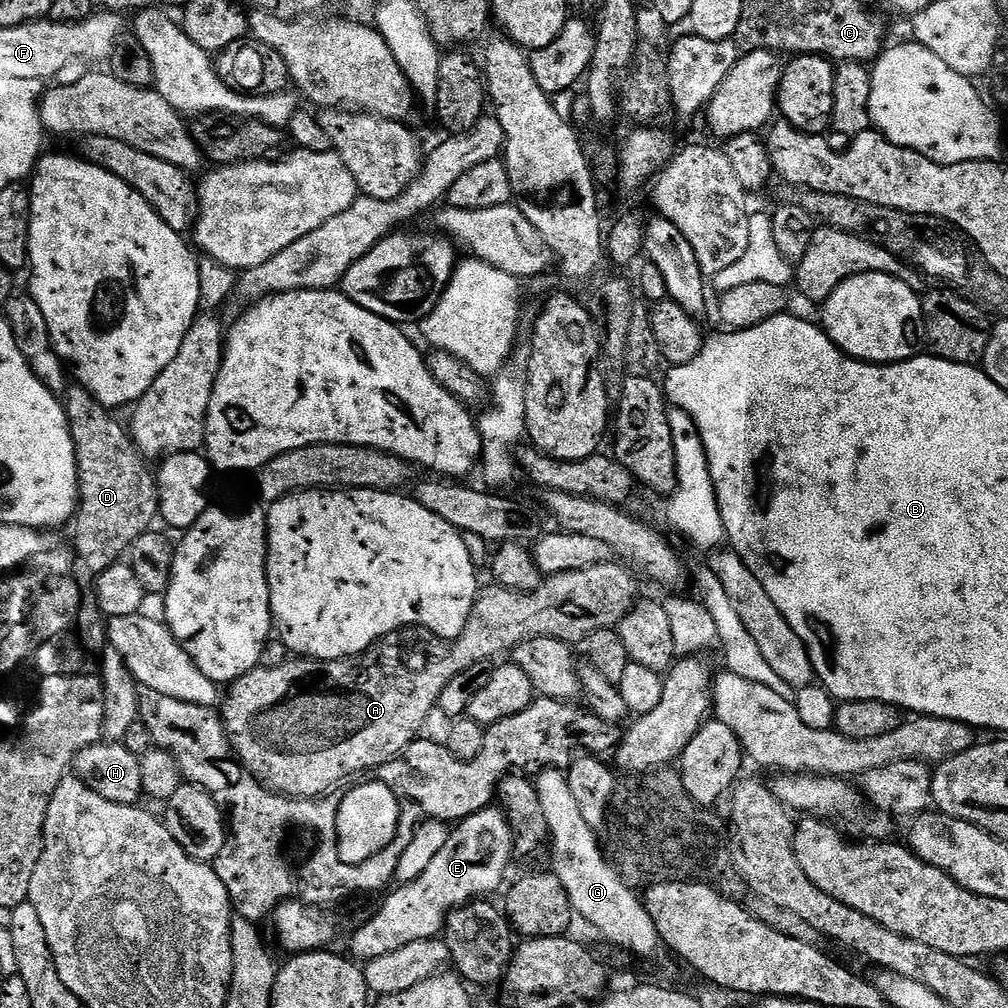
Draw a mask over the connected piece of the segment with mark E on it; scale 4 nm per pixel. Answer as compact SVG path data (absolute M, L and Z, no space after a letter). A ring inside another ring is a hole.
M489 806L473 816L467 816L451 829L446 846L431 859L430 866L420 877L393 887L383 897L384 905L353 934L351 955L357 961L367 962L393 953L410 942L439 937L455 908L491 897L491 892L505 887L504 875L512 858L512 827L499 807Z

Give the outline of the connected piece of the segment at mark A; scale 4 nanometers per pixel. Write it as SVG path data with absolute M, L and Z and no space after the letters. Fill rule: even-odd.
M605 562L595 564L589 568L582 570L566 570L562 574L554 574L547 577L540 585L536 592L519 592L513 588L501 588L499 586L491 586L492 588L481 587L479 589L476 601L472 607L472 616L466 622L464 633L453 640L444 640L437 636L435 631L428 626L409 626L400 628L396 632L391 632L389 636L372 645L367 653L361 655L359 659L345 658L337 660L335 663L325 662L323 660L310 660L307 658L288 658L285 664L272 664L256 668L253 672L247 672L242 678L232 681L226 692L226 699L222 704L222 719L227 728L228 735L231 737L231 745L234 747L235 753L240 754L239 759L243 761L248 768L251 769L253 775L260 780L260 783L267 785L272 792L283 797L291 798L321 798L327 796L333 790L339 789L339 784L343 780L348 780L351 776L356 776L359 772L375 770L382 767L386 762L396 759L407 749L413 740L421 735L420 732L424 728L424 723L428 720L428 715L433 711L437 711L440 703L440 695L442 690L446 690L446 686L450 686L450 678L454 678L458 674L462 674L462 670L470 670L470 666L478 666L478 662L483 660L495 661L496 656L500 656L503 652L511 653L520 647L525 640L534 640L538 636L549 636L555 640L565 642L573 642L572 640L587 641L589 636L595 634L603 628L615 629L621 622L622 618L626 618L626 614L631 608L636 607L638 597L636 597L636 580L623 568L620 564L612 564L613 562Z

